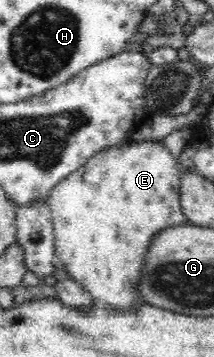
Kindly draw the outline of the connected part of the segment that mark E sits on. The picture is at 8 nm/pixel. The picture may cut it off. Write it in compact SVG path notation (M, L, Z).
M129 139L127 143L105 147L49 191L46 204L51 212L58 262L67 277L79 283L96 303L119 311L135 310L139 305L146 305L141 301L138 286L141 267L145 265L145 253L149 251L153 235L165 227L189 223L180 204L179 180L177 161L164 140L136 142Z

